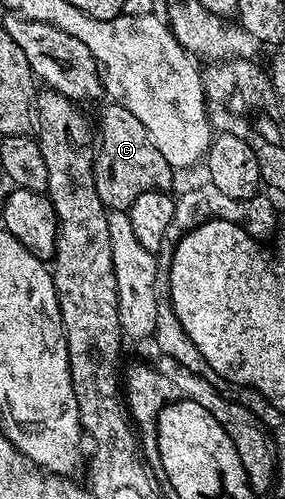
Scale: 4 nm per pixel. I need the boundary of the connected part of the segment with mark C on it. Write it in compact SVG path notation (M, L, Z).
M108 103L100 117L100 137L96 139L94 180L100 201L107 210L125 211L138 194L148 190L171 190L174 168L166 161L136 116L115 103Z

